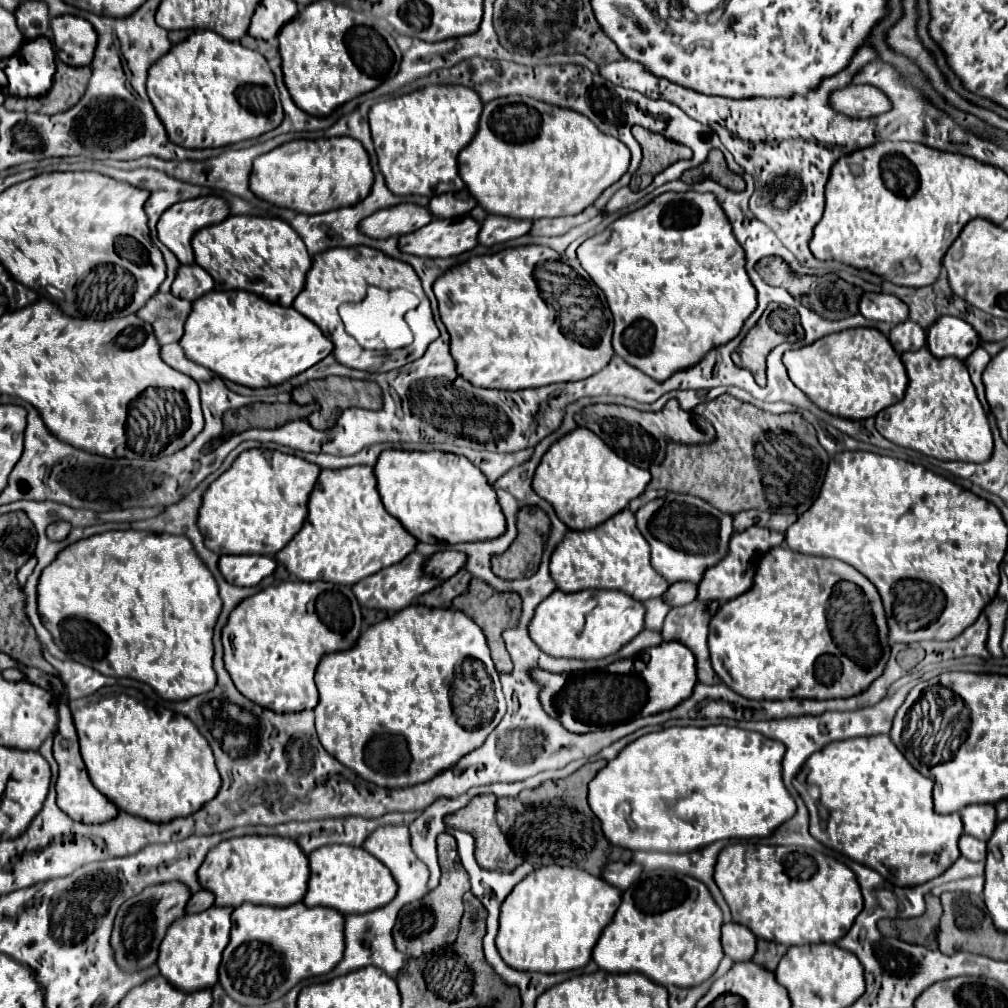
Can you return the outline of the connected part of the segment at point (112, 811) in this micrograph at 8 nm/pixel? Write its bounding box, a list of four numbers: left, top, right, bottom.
[53,698,117,824]

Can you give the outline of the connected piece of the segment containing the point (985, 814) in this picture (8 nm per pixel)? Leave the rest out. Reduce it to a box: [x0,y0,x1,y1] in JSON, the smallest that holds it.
[959,804,995,842]

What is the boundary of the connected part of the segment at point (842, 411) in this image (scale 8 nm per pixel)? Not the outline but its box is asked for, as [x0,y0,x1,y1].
[783,328,907,420]

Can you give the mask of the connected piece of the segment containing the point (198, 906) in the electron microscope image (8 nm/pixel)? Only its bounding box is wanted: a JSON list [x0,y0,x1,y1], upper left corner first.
[187,890,215,914]

